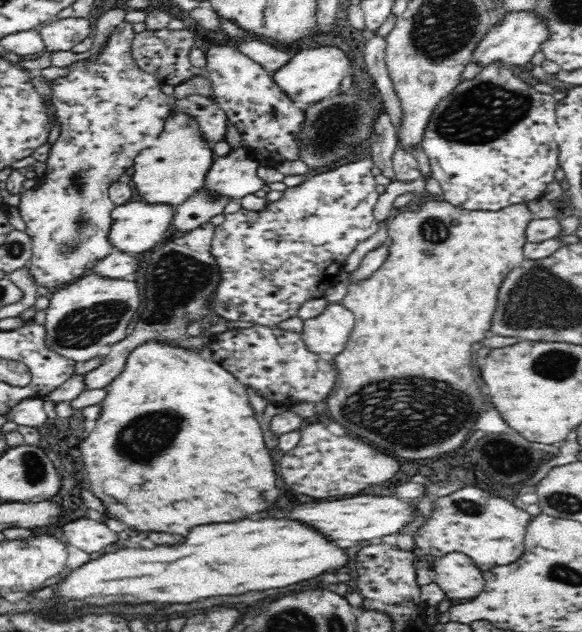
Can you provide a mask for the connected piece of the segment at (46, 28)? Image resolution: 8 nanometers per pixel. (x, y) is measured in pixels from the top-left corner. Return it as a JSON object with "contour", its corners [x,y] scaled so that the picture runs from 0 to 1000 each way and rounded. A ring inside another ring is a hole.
{"contour":[[[151,27],[100,28],[100,32],[95,28],[76,36],[65,52],[88,84],[119,81],[153,57],[158,41],[151,30]]]}

